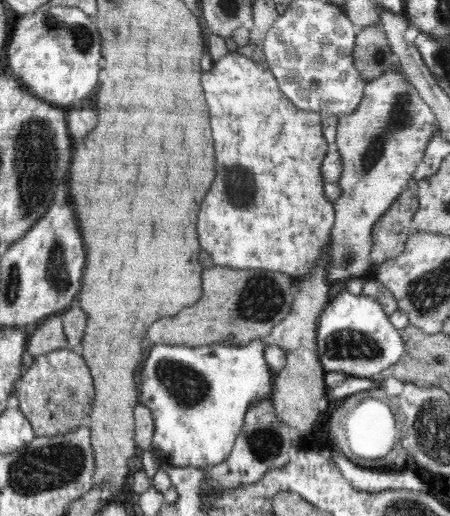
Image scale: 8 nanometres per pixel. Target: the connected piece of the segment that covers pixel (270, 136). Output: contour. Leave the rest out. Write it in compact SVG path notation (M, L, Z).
M231 52L219 62L214 62L211 70L203 71L203 84L211 84L211 86L203 86L205 88L205 96L207 96L207 104L209 104L209 114L211 120L211 128L213 128L213 138L215 138L215 158L217 158L217 176L215 182L211 184L203 206L199 210L199 242L202 250L211 255L213 263L216 267L225 267L240 270L261 270L285 273L291 277L299 278L305 275L311 266L315 264L315 260L319 258L321 248L327 246L335 224L335 207L333 203L325 195L323 191L324 178L321 175L321 164L323 158L327 154L328 144L323 137L322 131L322 114L315 111L305 111L297 108L285 94L281 91L277 79L274 77L272 70L267 62L257 63L249 59L247 56L237 52Z

